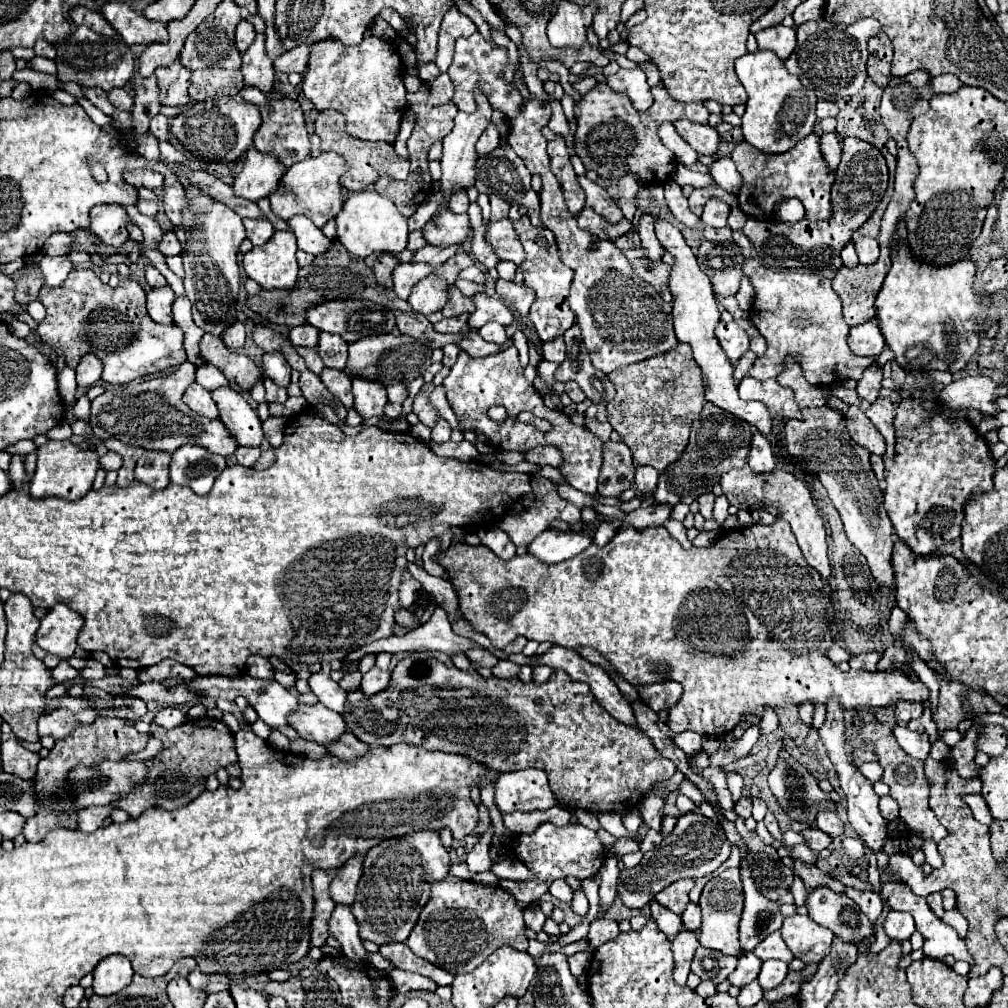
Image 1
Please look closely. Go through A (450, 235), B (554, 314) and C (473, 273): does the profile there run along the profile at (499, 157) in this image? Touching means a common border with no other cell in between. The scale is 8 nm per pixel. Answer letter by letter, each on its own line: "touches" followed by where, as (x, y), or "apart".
A: apart
B: touches (531, 223)
C: apart

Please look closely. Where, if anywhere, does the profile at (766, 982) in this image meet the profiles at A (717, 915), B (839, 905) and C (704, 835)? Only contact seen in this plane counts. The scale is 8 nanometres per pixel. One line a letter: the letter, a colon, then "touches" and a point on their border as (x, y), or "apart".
A: apart
B: apart
C: apart

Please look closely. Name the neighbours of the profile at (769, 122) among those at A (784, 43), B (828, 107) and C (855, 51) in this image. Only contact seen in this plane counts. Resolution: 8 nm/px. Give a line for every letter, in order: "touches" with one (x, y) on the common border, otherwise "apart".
A: touches (774, 53)
B: touches (815, 110)
C: touches (800, 81)

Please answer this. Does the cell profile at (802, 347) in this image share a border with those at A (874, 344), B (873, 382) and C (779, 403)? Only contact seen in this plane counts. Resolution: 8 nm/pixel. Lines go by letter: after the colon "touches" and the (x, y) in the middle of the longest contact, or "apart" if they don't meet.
A: touches (852, 350)
B: touches (864, 371)
C: touches (761, 379)

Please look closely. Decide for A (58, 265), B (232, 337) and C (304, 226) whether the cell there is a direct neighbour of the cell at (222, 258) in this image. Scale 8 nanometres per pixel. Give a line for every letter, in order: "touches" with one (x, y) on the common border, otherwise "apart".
A: apart
B: touches (229, 326)
C: apart

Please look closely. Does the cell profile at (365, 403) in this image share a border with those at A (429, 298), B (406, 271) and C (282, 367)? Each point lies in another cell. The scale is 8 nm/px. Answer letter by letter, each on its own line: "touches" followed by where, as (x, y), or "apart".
A: apart
B: apart
C: apart

